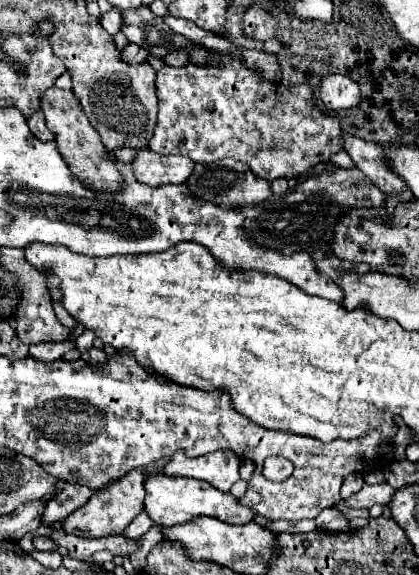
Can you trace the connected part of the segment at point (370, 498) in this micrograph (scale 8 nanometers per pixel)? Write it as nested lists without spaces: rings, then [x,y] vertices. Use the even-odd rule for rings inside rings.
[[[388,483],[380,485],[364,485],[358,493],[354,493],[350,499],[344,501],[346,507],[352,509],[370,509],[376,503],[390,503],[390,497],[394,495],[394,489]]]

